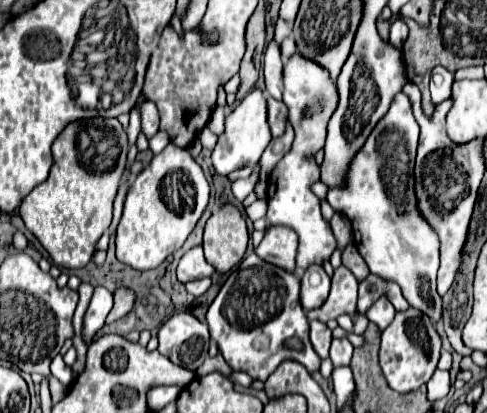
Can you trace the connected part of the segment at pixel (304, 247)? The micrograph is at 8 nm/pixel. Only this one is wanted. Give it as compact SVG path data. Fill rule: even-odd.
M296 52L284 66L284 100L296 136L290 152L286 152L284 158L270 172L266 220L268 224L288 226L298 234L300 246L296 266L300 272L304 272L310 264L322 266L336 250L336 238L330 230L330 224L320 214L320 200L310 190L310 184L320 180L320 166L314 162L312 154L324 146L326 126L330 114L334 112L334 106L338 104L336 82L326 78L326 72L322 72L320 66L314 66L314 62L300 58L300 54Z

